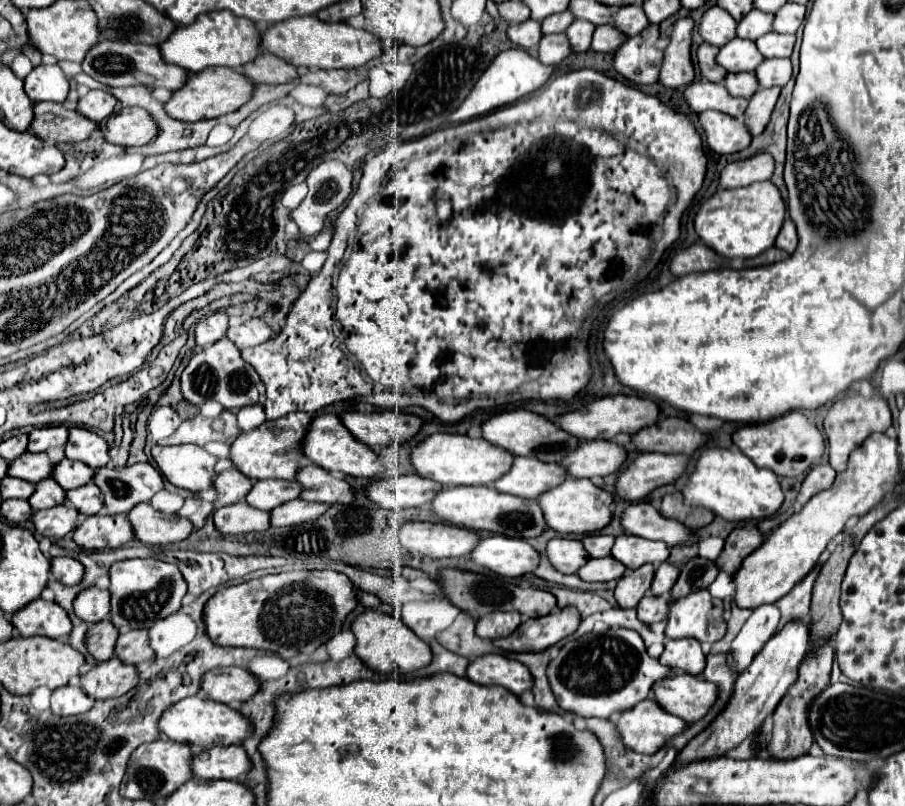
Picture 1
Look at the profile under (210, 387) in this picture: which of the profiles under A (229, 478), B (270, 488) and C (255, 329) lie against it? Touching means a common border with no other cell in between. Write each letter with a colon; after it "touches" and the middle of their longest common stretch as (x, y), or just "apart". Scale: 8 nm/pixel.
A: apart
B: apart
C: touches (232, 342)

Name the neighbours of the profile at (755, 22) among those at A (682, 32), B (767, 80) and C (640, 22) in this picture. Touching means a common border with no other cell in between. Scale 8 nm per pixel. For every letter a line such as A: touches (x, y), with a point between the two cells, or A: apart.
A: apart
B: apart
C: apart

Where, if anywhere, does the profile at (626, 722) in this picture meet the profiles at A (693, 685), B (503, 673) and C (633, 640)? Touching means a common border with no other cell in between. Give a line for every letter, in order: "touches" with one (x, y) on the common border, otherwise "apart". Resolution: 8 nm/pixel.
A: touches (666, 710)
B: apart
C: touches (630, 707)

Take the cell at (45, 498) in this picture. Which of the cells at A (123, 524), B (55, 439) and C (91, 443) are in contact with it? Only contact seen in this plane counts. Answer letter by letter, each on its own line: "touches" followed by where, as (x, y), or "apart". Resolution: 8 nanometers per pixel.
A: apart
B: apart
C: apart

